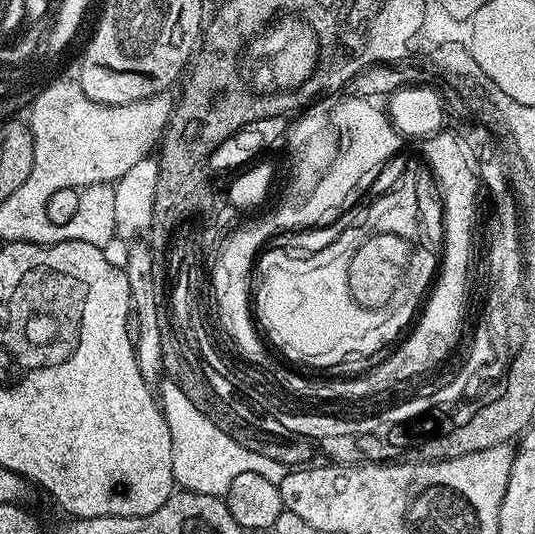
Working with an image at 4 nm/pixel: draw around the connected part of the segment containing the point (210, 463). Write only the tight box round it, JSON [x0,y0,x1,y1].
[159,380,287,498]

